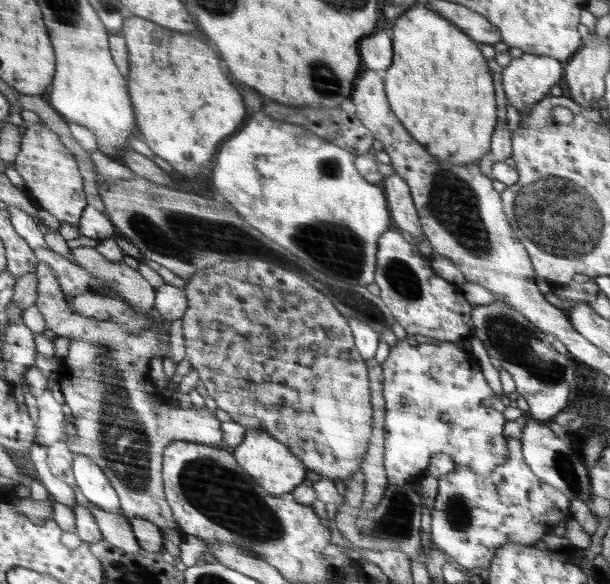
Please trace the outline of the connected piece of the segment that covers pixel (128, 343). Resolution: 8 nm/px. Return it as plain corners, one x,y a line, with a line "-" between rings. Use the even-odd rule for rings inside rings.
39,260
39,268
37,268
37,275
39,276
39,300
38,300
38,308
40,312
44,315
46,326
51,330
54,330
59,336
63,336
65,338
70,339
71,347
69,348
69,355
63,359
63,374
64,376
58,376
59,385
64,392
64,396
66,398
67,404
74,412
75,426
77,426
78,435
74,436
74,439
70,440
70,449
74,452
77,457
77,454
84,454
85,456
89,456
92,458
97,464
101,465
101,468
104,468
104,471
107,473
109,480
112,480
113,486
117,489
117,492
120,492
120,497
122,500
122,513
129,517
131,520
136,518
146,518
151,522
157,523
162,529
163,528
174,528
176,530
181,530
178,528
180,524
177,522
176,514
174,513
172,504
169,502
166,486
165,486
165,477
164,477
164,460
165,460
165,451
170,444
173,444
177,440
183,440
189,443
199,443
199,444
216,444
217,446
223,446
224,437
221,428
221,422
217,417
209,412
207,407
203,408
175,408
169,402
169,398
163,394
162,391
159,390
158,386
154,379
150,376
151,374
151,360
153,358
157,358
160,356
162,359
166,358
168,352
171,352
169,346
172,346
172,337
171,332
167,331
165,326
162,323
154,322
151,325
151,328
148,328
148,331
142,333
136,333
135,331
130,331
125,327
122,327
121,324
117,324
116,320
113,319
103,319
97,320
90,316
82,315
80,312
77,312
77,309
74,309
68,300
65,297
65,292
63,292
62,284
60,282
59,276
57,276
57,272
49,266
47,263
-
115,384
117,386
121,386
123,390
127,390
129,386
131,388
137,388
137,390
133,390
133,392
115,392

